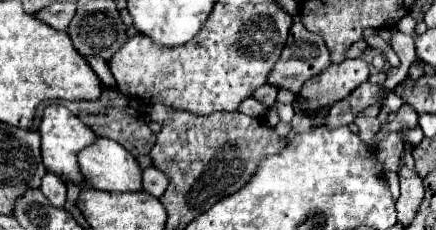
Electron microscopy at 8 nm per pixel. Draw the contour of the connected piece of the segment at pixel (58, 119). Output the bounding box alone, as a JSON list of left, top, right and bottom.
[38,103,94,187]

